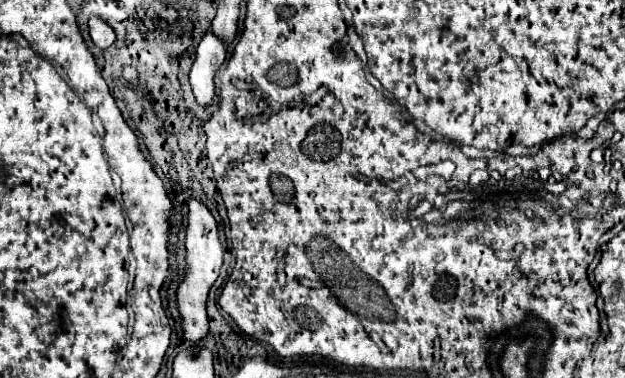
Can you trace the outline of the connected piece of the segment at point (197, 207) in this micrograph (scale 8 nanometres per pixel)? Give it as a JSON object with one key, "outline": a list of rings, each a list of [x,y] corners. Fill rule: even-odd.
{"outline":[[[190,197],[186,201],[186,205],[188,205],[188,227],[186,227],[186,239],[184,239],[186,269],[184,269],[184,277],[182,277],[182,281],[178,285],[178,291],[176,291],[176,303],[178,303],[178,313],[180,313],[180,319],[182,319],[184,339],[190,341],[192,345],[198,345],[208,335],[206,299],[208,299],[210,287],[216,283],[216,279],[220,275],[224,247],[218,239],[216,219],[208,211],[208,207],[194,197]]]}

